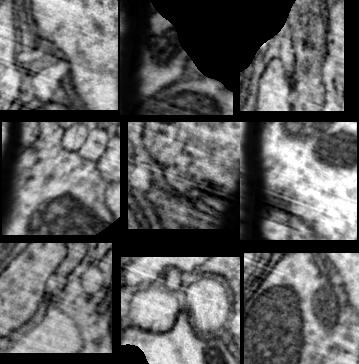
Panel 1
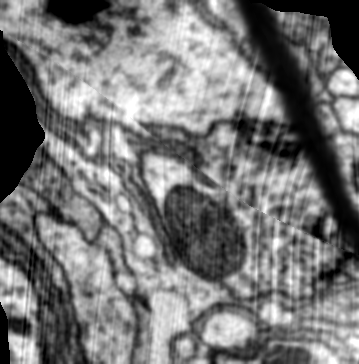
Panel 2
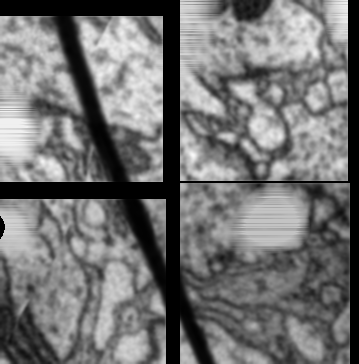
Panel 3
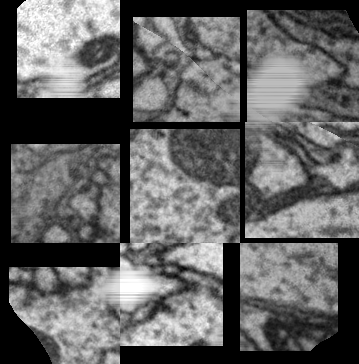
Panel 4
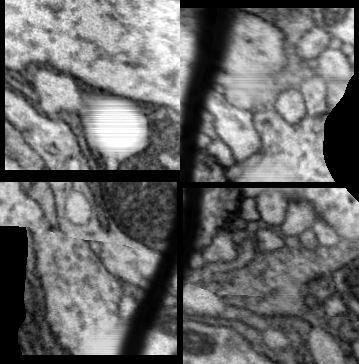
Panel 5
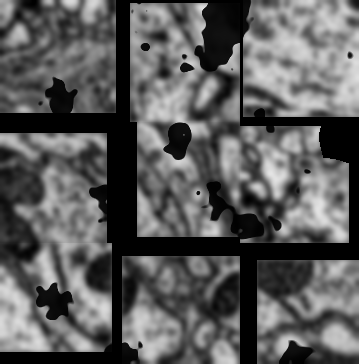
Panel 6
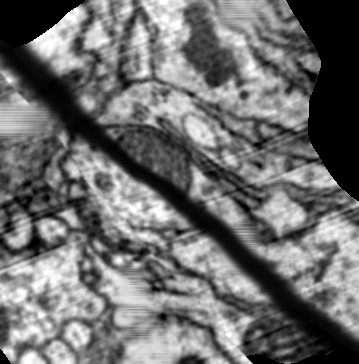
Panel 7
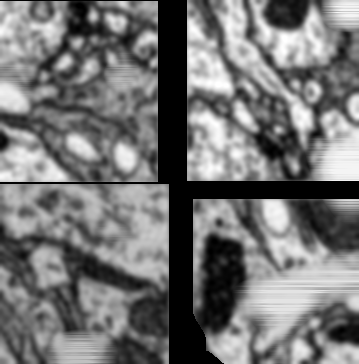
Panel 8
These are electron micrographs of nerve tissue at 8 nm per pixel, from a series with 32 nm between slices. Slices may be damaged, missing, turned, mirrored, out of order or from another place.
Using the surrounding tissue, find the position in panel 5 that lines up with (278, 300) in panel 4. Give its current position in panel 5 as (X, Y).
(180, 29)

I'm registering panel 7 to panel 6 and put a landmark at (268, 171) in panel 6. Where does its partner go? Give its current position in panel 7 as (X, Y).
(119, 279)

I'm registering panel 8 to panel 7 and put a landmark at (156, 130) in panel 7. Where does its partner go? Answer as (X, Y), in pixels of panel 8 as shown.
(319, 237)

